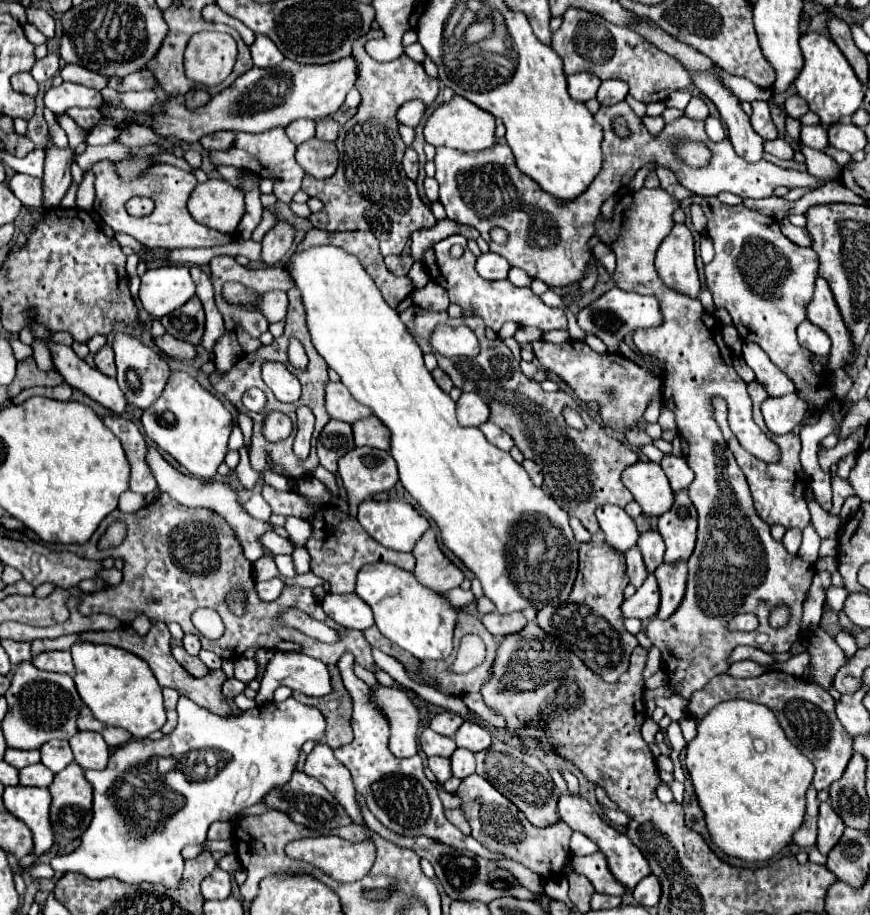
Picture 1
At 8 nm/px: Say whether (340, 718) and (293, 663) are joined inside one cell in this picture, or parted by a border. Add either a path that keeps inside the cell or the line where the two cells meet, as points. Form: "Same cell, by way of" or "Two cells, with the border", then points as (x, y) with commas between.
Two cells, with the border (293, 691), (298, 691), (304, 693), (306, 696), (318, 698), (330, 695), (333, 692), (333, 680), (331, 671), (329, 671), (329, 666)

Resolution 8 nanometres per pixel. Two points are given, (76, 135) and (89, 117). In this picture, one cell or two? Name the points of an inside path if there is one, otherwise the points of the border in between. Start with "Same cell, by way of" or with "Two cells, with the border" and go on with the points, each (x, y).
Two cells, with the border (66, 113), (87, 133)

